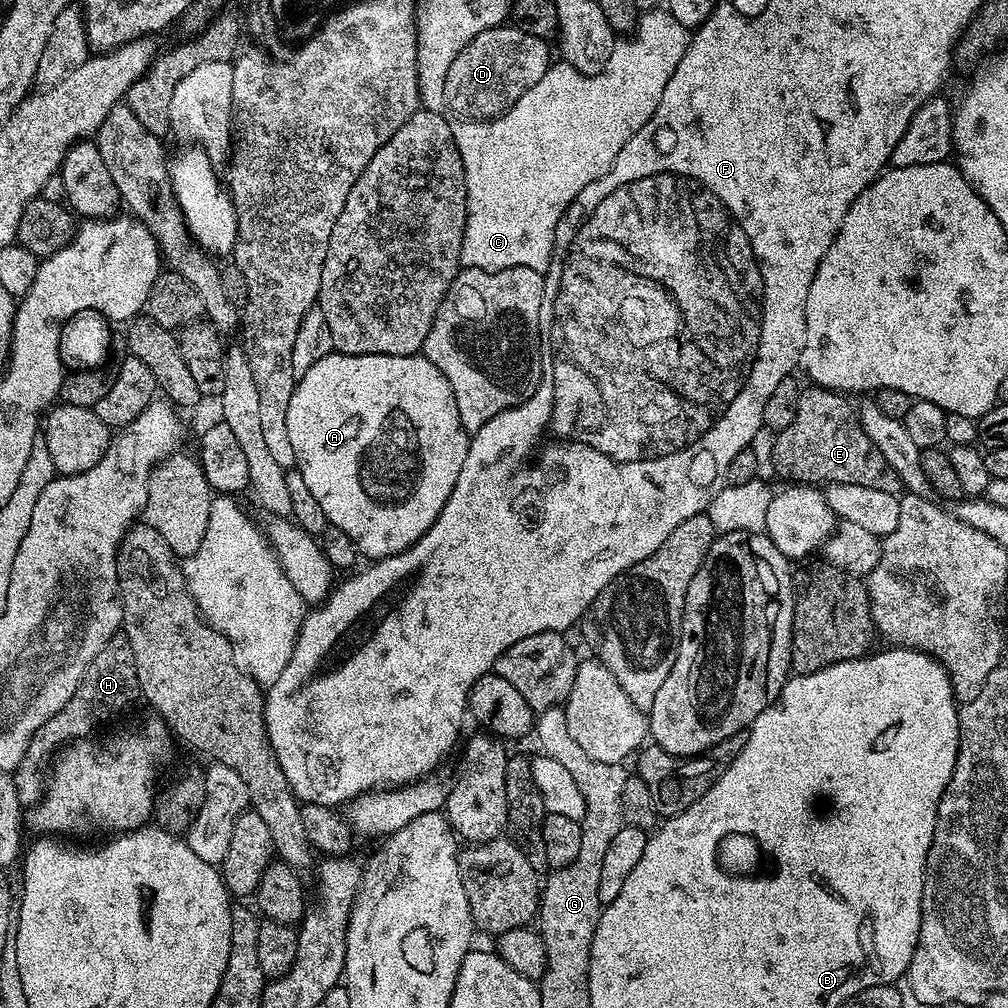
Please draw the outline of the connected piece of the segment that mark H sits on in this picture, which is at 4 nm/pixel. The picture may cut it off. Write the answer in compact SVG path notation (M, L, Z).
M123 634L114 635L108 639L106 646L102 646L102 650L98 650L98 654L94 654L94 662L88 664L82 682L78 690L74 690L70 702L66 702L66 706L62 706L62 710L58 710L50 722L42 722L34 738L30 738L30 746L26 746L26 754L22 754L22 760L18 762L12 776L21 805L38 804L44 797L46 773L50 761L61 746L71 744L73 740L91 737L95 733L92 731L103 720L118 715L132 699L137 699L139 691L134 650L130 650L130 642Z

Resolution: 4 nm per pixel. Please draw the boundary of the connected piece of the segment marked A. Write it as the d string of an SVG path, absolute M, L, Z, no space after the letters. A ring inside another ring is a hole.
M332 351L326 358L318 358L306 374L302 374L296 382L294 394L290 394L290 406L286 409L286 434L290 438L290 446L294 446L296 459L295 471L302 474L310 494L322 506L322 514L329 525L338 530L346 530L356 544L356 551L361 557L369 556L369 561L375 562L405 552L442 514L442 506L446 506L446 498L454 490L454 482L458 482L458 473L462 471L462 462L466 462L466 450L470 433L464 429L458 418L458 406L454 402L454 394L450 390L450 382L422 354L415 356L351 356L345 352Z

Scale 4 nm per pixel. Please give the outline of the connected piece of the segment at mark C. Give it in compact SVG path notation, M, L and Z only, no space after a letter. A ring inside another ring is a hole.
M630 34L617 39L614 50L610 54L610 62L606 62L606 66L598 74L587 76L569 64L549 63L546 74L542 74L542 78L538 78L538 82L534 82L534 86L530 86L530 90L526 90L526 94L522 94L522 98L518 98L518 102L514 102L510 110L506 110L495 120L456 118L451 121L454 142L458 146L458 154L462 154L462 166L466 170L466 230L460 251L460 263L463 267L497 272L514 266L526 266L530 270L547 272L552 261L554 234L558 230L558 222L563 218L565 210L578 198L582 190L586 190L590 182L602 178L602 174L606 174L610 166L614 166L614 158L618 158L622 146L626 146L626 142L630 142L630 138L634 138L634 134L638 134L638 130L642 130L642 126L650 122L654 110L658 110L658 102L662 102L662 92L656 92L656 88L648 88L648 96L644 96L644 88L640 88L640 84L648 84L648 80L636 80L636 84L632 84L632 76L624 72L624 64L628 64L628 52L632 52L632 44L636 44L636 40L633 40Z

